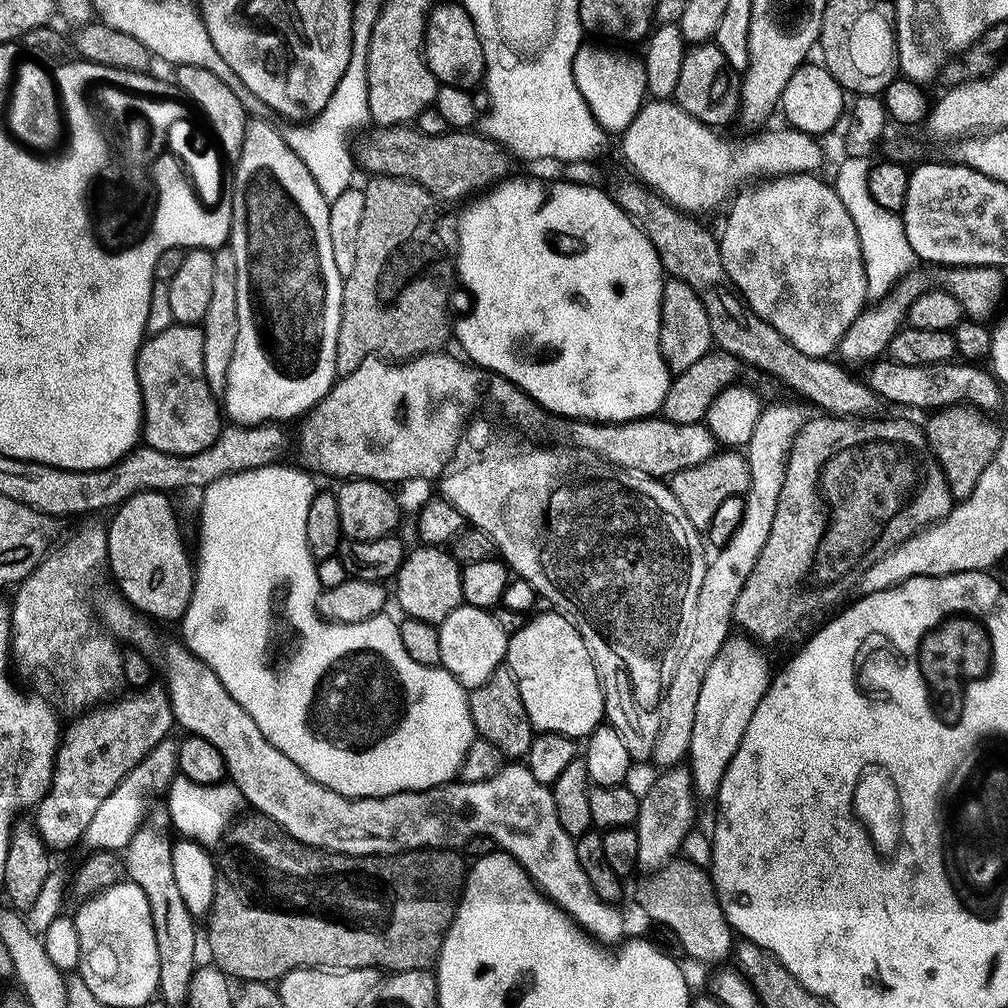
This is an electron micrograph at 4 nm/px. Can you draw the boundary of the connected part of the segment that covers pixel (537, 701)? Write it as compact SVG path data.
M547 611L541 616L532 616L520 630L509 635L506 664L514 678L518 678L518 690L522 694L526 714L537 733L557 732L573 738L587 738L605 719L604 691L600 689L600 679L594 670L590 650L586 650L586 642L582 642L578 630L574 630L571 622L559 612Z

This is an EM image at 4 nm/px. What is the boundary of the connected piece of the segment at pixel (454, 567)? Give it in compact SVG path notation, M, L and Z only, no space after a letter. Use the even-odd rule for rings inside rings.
M420 544L405 555L394 577L394 600L400 603L403 615L409 620L441 624L464 603L462 598L462 564L448 553L449 549L434 544Z

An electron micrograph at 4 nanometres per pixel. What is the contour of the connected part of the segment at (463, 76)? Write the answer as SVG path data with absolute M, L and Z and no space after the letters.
M459 2L437 3L428 13L428 24L424 27L424 60L440 84L472 90L483 81L483 44L470 14Z

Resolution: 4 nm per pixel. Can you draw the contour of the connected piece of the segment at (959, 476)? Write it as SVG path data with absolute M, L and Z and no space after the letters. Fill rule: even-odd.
M953 406L933 411L923 425L928 447L940 463L953 501L966 499L978 485L978 478L998 452L1002 428L985 413L967 406Z

